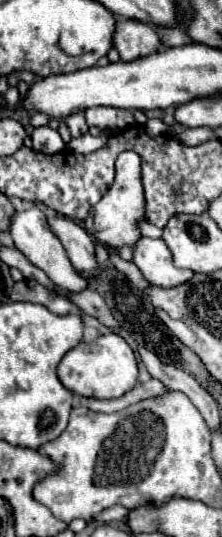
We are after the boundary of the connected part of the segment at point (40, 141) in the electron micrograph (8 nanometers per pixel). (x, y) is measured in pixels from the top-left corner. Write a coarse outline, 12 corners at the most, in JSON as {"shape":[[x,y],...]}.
{"shape":[[50,126],[32,130],[32,148],[58,154],[66,148],[58,130]]}

